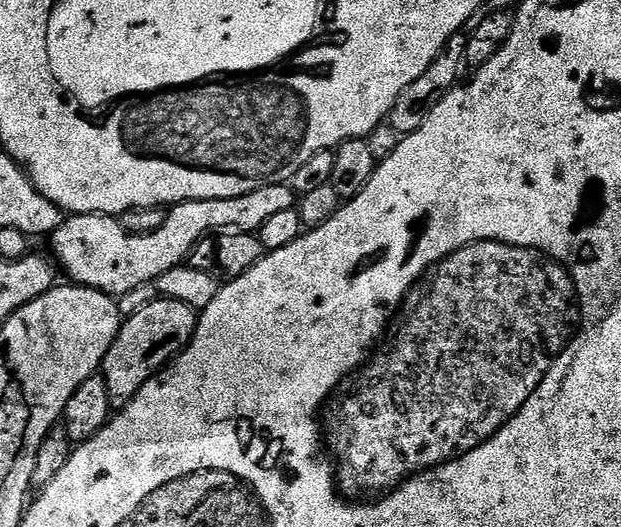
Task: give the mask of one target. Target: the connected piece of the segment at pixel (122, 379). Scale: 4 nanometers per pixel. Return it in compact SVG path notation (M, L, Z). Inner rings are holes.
M161 298L123 321L100 367L102 378L108 384L108 396L115 407L125 407L138 395L140 388L148 384L150 378L171 365L175 357L185 350L186 345L194 339L198 315L199 311L180 300Z

